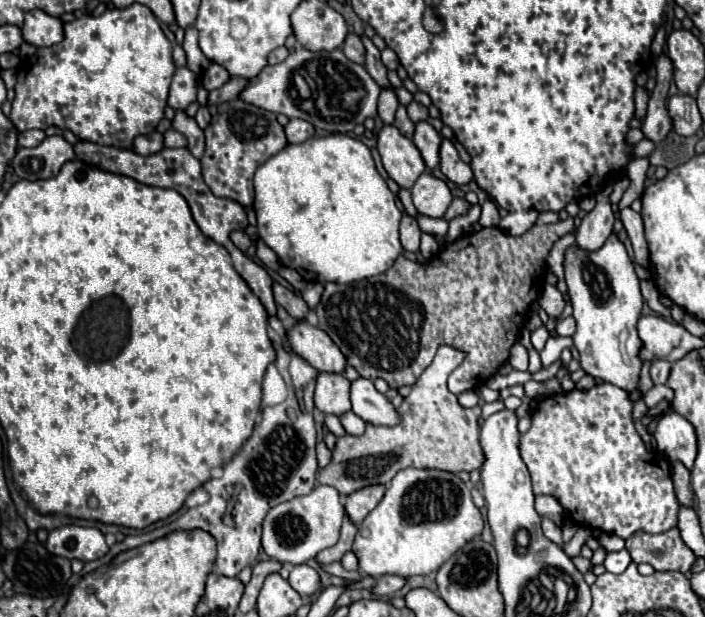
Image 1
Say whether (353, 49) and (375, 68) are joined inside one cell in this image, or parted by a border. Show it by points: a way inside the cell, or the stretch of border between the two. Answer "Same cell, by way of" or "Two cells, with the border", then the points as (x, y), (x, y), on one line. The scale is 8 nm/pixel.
Two cells, with the border (361, 37), (362, 43), (364, 44), (366, 50), (365, 62), (363, 62), (363, 64)

